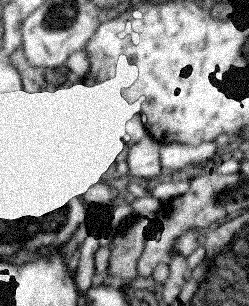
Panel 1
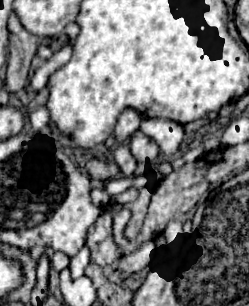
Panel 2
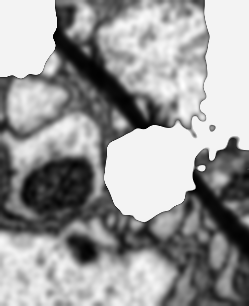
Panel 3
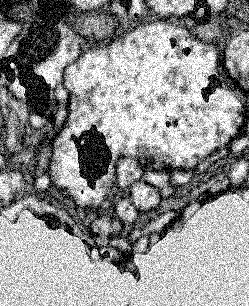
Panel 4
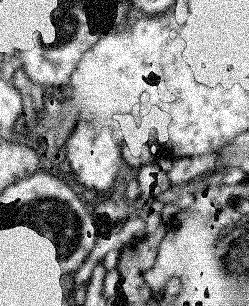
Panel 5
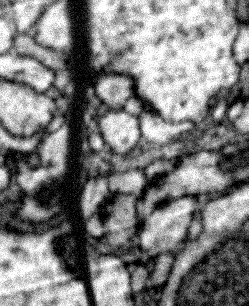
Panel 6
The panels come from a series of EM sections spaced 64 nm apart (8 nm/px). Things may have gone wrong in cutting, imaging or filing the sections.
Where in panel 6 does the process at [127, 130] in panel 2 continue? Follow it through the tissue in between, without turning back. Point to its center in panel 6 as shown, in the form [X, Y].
[114, 90]

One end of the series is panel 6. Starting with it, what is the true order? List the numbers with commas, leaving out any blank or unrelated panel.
6, 3, 1, 5, 4, 2

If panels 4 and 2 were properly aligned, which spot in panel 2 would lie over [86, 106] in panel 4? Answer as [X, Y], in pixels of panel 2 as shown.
[93, 44]

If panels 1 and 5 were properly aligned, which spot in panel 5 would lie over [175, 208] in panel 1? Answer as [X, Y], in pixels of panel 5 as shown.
[183, 219]

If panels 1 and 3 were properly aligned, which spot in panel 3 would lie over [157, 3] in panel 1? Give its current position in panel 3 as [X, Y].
[155, 1]

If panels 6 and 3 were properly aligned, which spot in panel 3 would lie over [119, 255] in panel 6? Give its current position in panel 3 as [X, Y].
[165, 240]

